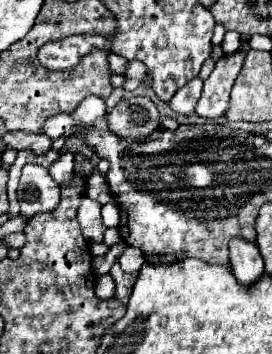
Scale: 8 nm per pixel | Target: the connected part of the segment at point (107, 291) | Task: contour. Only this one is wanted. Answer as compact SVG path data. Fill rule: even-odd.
M110 274L98 276L95 279L94 290L98 298L102 298L102 300L110 300L110 298L114 298L116 282L112 280Z

